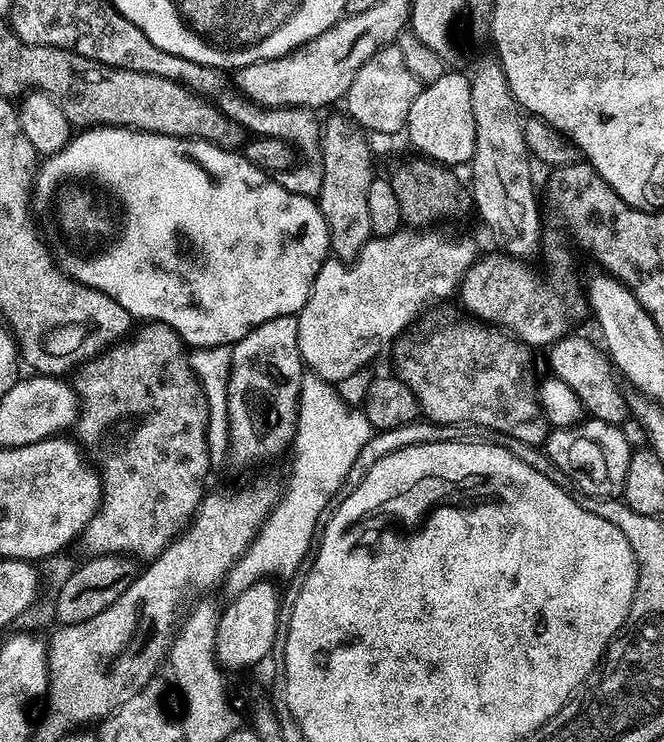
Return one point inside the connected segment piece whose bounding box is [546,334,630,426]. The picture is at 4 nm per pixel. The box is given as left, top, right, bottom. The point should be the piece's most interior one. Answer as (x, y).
(584, 366)

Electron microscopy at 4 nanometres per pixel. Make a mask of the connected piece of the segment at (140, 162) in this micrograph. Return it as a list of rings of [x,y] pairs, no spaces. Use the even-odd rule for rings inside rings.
[[[90,128],[77,131],[65,148],[39,165],[34,185],[34,208],[42,224],[44,219],[45,226],[56,232],[54,259],[67,276],[114,298],[114,302],[133,318],[170,326],[185,345],[193,349],[237,344],[250,334],[250,330],[262,326],[262,322],[270,322],[270,318],[279,316],[296,316],[302,306],[306,306],[314,278],[330,256],[328,227],[319,203],[303,191],[292,191],[291,187],[278,186],[275,178],[258,170],[258,166],[250,163],[239,151],[219,148],[205,140],[179,140],[173,136],[135,132],[132,128]]]

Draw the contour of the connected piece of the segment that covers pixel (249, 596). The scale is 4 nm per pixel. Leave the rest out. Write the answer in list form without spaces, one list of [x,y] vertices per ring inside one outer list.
[[[272,582],[252,584],[224,605],[224,613],[218,623],[216,660],[221,669],[252,668],[260,664],[272,652],[272,643],[277,643],[276,623],[281,623],[280,596]]]

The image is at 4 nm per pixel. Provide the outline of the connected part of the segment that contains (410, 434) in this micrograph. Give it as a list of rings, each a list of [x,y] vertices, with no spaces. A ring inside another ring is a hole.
[[[417,422],[406,426],[398,426],[394,430],[373,431],[370,442],[366,442],[366,446],[362,446],[361,452],[358,453],[358,459],[354,461],[354,466],[350,466],[350,474],[346,478],[344,488],[348,490],[356,488],[358,482],[362,482],[362,478],[366,478],[370,466],[374,466],[374,462],[378,462],[378,458],[386,458],[386,454],[394,454],[394,450],[402,450],[406,446],[414,446],[415,444],[427,445],[430,442],[462,442],[463,440],[471,444],[497,444],[502,446],[502,450],[510,450],[510,454],[514,458],[522,458],[522,462],[526,462],[526,466],[531,466],[533,470],[538,470],[538,474],[552,472],[550,458],[537,445],[518,442],[518,438],[498,434],[498,430],[490,430],[486,426],[478,426],[477,424]]]

